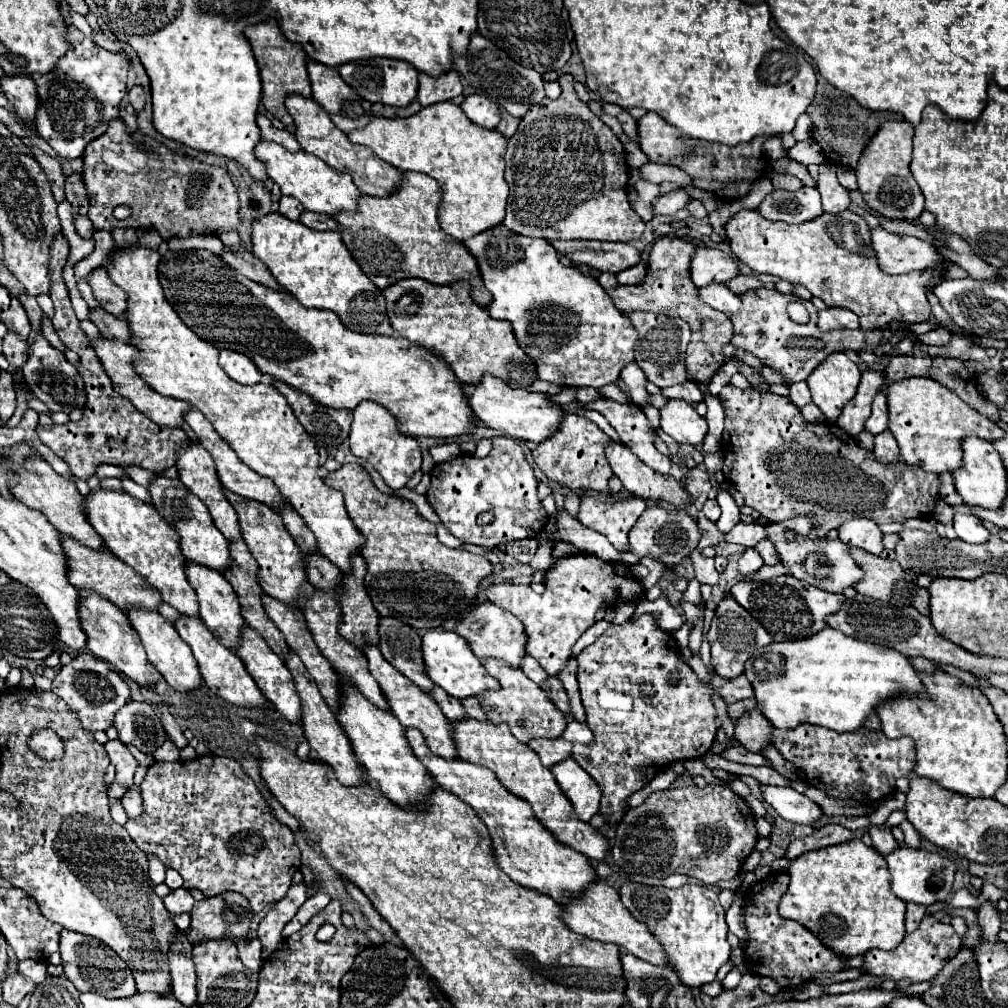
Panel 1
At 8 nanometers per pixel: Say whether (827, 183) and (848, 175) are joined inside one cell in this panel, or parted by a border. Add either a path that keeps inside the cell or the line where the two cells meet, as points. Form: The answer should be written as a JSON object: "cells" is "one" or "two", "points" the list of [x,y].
{"cells":"two","points":[[836,167],[837,178],[840,182],[840,185],[843,185],[847,190],[849,190]]}

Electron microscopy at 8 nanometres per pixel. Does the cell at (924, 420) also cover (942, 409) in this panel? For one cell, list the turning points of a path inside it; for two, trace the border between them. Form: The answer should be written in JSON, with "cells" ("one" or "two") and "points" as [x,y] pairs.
{"cells":"one","points":[[931,410]]}

